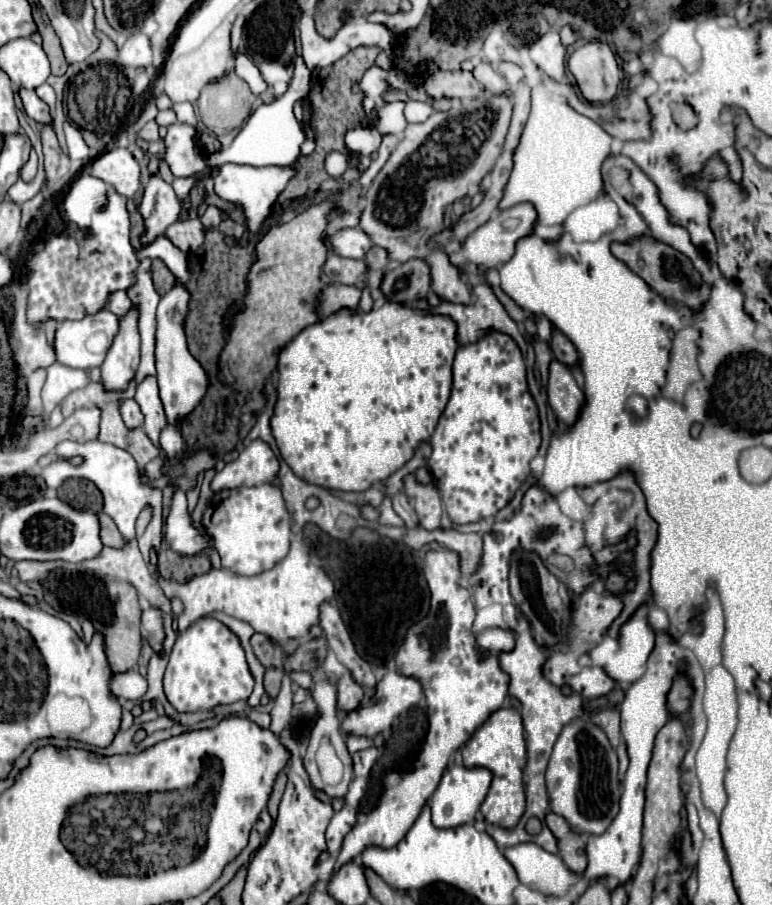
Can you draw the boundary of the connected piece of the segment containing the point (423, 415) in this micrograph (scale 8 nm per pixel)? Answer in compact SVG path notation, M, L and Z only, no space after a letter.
M386 300L380 308L372 308L370 312L340 308L338 312L318 320L316 324L306 326L298 336L294 336L278 354L278 386L276 386L276 404L270 420L272 436L278 444L280 456L292 468L292 472L308 484L326 488L326 490L342 490L342 492L362 492L372 484L386 482L394 472L398 472L416 452L422 442L428 442L432 436L432 426L438 424L438 416L442 408L446 408L446 400L450 398L450 370L458 350L458 326L450 316L432 314L428 310L416 310L412 306L404 306L400 302Z

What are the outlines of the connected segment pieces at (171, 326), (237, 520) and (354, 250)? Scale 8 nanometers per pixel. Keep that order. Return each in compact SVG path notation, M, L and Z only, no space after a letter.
M176 280L176 286L160 300L156 312L156 376L168 424L176 424L178 418L190 414L208 390L208 374L204 372L200 362L190 354L186 342L184 320L188 314L188 302L190 292L186 290L184 282Z
M272 484L242 486L242 488L234 488L234 490L216 492L210 506L206 508L206 512L202 516L202 526L212 536L214 548L222 560L222 568L232 570L236 576L258 576L258 574L274 568L278 562L282 562L286 552L290 550L290 514L286 510L280 490Z
M342 228L342 230L326 236L326 246L332 252L336 252L338 256L362 260L364 254L372 248L372 240L360 228Z

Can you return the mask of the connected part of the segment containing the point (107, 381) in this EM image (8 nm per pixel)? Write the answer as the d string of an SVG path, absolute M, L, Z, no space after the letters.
M134 304L120 316L120 328L114 344L108 350L102 368L102 382L108 390L124 390L136 374L140 360L140 334L138 334L138 306Z

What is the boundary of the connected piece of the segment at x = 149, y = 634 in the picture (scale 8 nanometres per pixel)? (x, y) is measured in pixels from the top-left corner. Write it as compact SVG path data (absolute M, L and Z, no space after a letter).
M148 608L142 612L142 628L152 648L160 650L164 640L164 630L162 630L162 612L158 608Z

